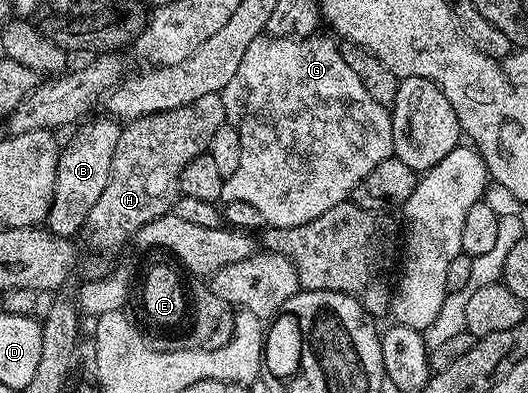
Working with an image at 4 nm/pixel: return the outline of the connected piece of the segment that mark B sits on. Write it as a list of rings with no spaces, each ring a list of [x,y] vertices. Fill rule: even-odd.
[[[112,118],[104,119],[93,120],[86,128],[78,127],[77,137],[66,148],[64,145],[60,149],[55,194],[47,221],[48,231],[54,236],[76,237],[76,232],[78,235],[84,229],[87,214],[91,214],[91,206],[95,206],[99,194],[103,194],[107,186],[107,178],[111,174],[111,158],[115,158],[115,146],[119,146],[122,125]]]

